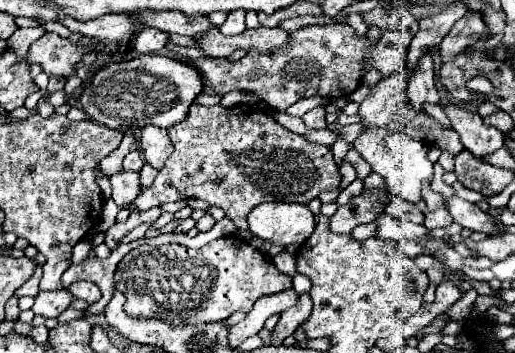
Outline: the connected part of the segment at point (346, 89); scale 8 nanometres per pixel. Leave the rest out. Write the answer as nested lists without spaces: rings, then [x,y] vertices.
[[[347,23],[307,25],[293,31],[289,45],[283,45],[281,49],[269,53],[249,51],[239,61],[229,61],[225,57],[203,57],[191,61],[191,65],[203,73],[205,83],[219,95],[229,91],[253,91],[261,101],[273,105],[273,109],[285,111],[303,97],[319,95],[325,99],[339,99],[351,95],[369,67],[375,67],[383,77],[389,77],[399,71],[411,39],[413,35],[409,31],[385,31],[379,43],[371,47],[369,39],[357,37],[353,27]]]

